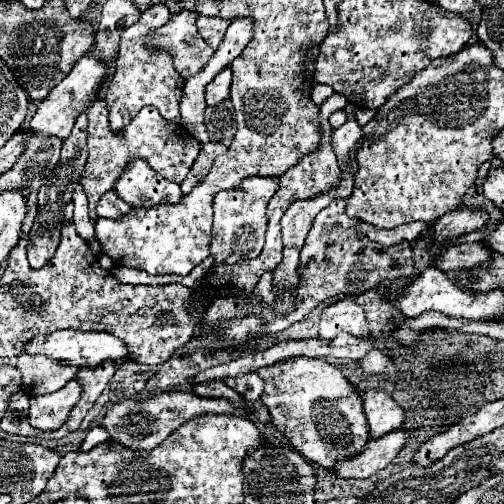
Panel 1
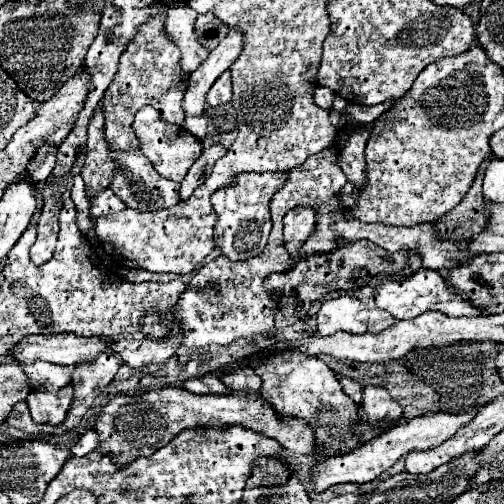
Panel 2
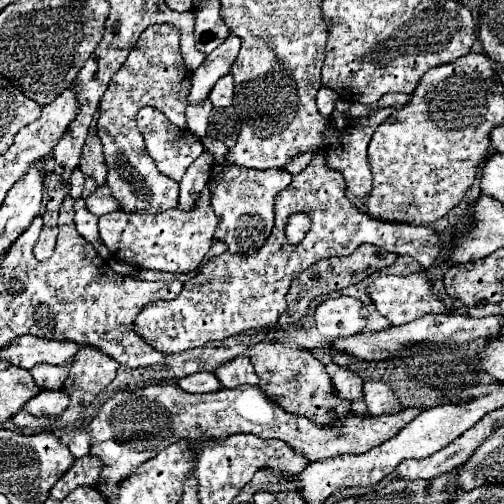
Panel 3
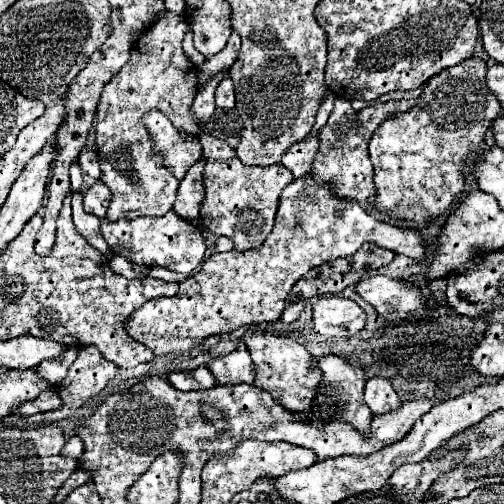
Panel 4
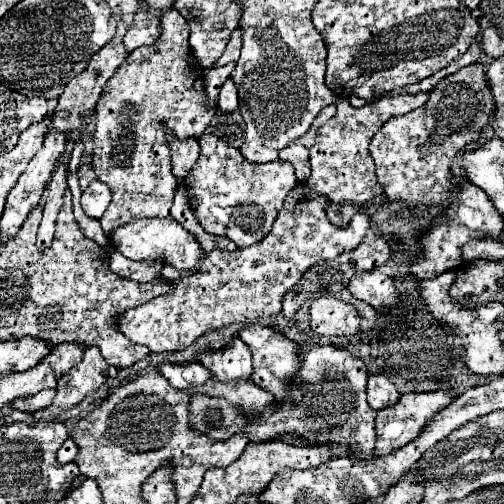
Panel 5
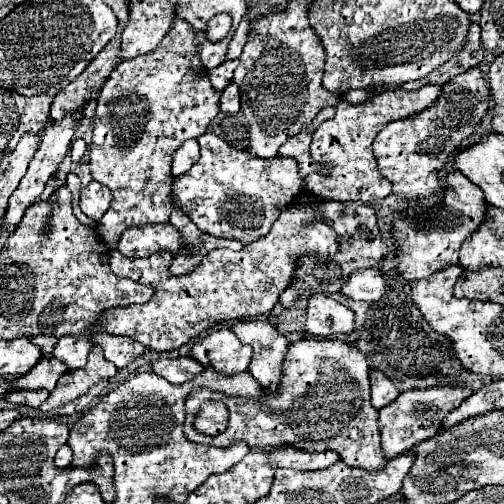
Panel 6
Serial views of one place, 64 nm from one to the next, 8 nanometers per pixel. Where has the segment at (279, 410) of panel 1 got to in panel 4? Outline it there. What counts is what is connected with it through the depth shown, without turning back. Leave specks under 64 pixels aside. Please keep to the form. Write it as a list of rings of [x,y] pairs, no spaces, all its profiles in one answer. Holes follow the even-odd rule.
[[[248,332],[244,336],[244,342],[256,368],[254,384],[270,392],[272,398],[290,412],[314,412],[314,402],[322,384],[322,372],[320,368],[316,368],[314,356],[302,344],[284,336]]]

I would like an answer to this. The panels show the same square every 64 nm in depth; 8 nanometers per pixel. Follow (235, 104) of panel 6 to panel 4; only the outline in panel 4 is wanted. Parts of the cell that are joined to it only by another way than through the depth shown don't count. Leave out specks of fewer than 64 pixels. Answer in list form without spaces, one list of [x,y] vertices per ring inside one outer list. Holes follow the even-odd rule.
[[[226,76],[216,88],[216,106],[224,108],[224,110],[234,108],[234,86],[232,86],[230,76]]]

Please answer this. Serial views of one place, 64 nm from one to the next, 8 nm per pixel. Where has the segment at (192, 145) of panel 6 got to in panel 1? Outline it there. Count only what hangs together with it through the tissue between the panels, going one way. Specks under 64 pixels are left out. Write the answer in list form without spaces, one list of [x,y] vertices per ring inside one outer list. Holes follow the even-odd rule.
[[[100,98],[94,100],[92,106],[88,108],[88,162],[86,162],[84,176],[80,180],[88,196],[92,224],[96,224],[98,220],[96,204],[100,196],[114,190],[116,180],[122,176],[122,172],[132,160],[142,158],[148,162],[152,170],[156,170],[166,180],[182,182],[186,174],[190,172],[190,166],[194,164],[198,152],[200,152],[200,142],[192,138],[190,134],[186,134],[186,130],[180,124],[166,122],[156,108],[144,106],[142,112],[138,112],[138,116],[124,130],[114,132],[108,122],[106,100],[100,100]]]

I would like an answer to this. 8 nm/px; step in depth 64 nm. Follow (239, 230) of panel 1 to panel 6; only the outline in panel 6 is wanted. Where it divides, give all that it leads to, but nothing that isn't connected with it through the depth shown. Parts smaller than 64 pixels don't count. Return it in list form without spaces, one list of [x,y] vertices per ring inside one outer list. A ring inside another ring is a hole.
[[[202,134],[198,138],[198,144],[200,144],[200,160],[184,176],[174,178],[174,184],[172,184],[174,204],[178,204],[182,212],[188,214],[190,220],[202,232],[212,236],[232,238],[246,246],[262,238],[264,234],[268,234],[278,214],[290,204],[292,196],[296,196],[302,190],[302,178],[298,176],[296,162],[292,158],[282,158],[282,156],[276,156],[272,160],[260,160],[260,158],[248,156],[246,150],[232,148],[216,134]]]

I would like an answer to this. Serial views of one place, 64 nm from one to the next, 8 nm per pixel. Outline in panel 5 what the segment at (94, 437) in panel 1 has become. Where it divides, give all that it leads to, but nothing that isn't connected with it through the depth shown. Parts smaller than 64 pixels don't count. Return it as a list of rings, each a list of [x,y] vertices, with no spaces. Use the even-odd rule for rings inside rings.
[[[68,438],[62,444],[62,448],[58,450],[58,460],[60,462],[72,462],[76,456],[78,456],[78,446],[76,446],[76,442],[72,438]]]

